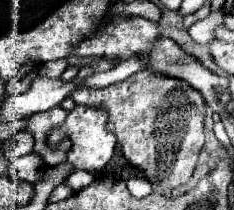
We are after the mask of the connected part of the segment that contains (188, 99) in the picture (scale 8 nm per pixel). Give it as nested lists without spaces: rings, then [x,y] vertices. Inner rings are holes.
[[[140,70],[132,74],[128,80],[106,86],[106,88],[82,88],[72,92],[72,100],[82,106],[92,106],[96,110],[104,110],[108,114],[108,124],[106,130],[114,132],[124,158],[136,166],[140,172],[146,174],[146,178],[152,182],[154,190],[174,190],[182,184],[186,184],[198,164],[198,156],[205,143],[204,116],[206,116],[206,104],[202,100],[202,95],[198,94],[190,84],[168,78],[156,72],[146,72]]]

